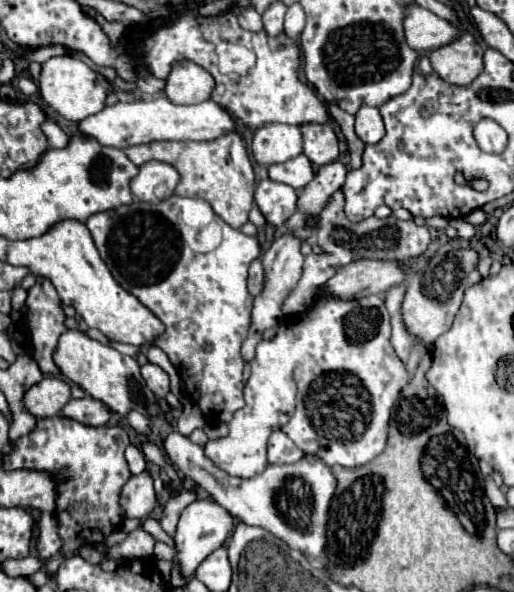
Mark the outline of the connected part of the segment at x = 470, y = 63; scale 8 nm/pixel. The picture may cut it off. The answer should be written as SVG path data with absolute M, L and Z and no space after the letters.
M462 32L460 40L436 48L430 54L434 72L456 86L470 86L484 70L484 48L474 40L472 34Z

